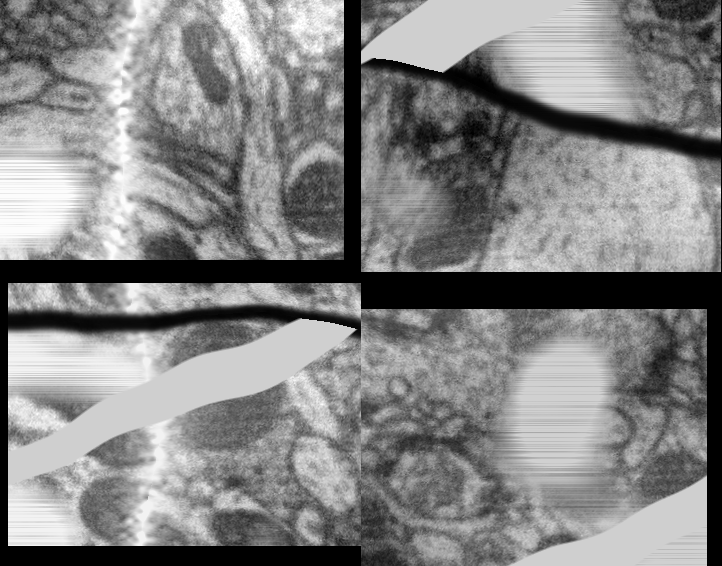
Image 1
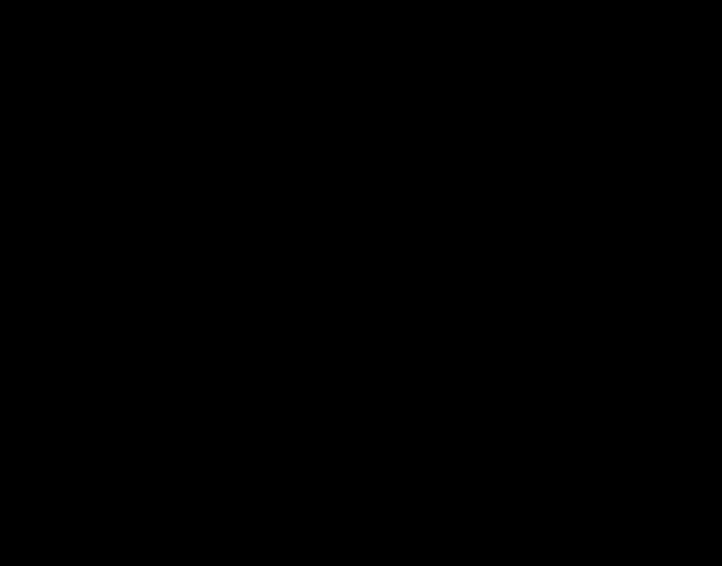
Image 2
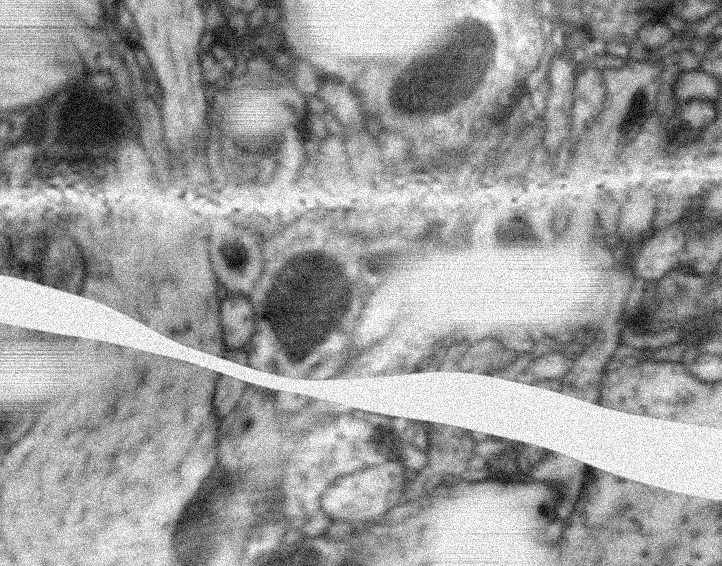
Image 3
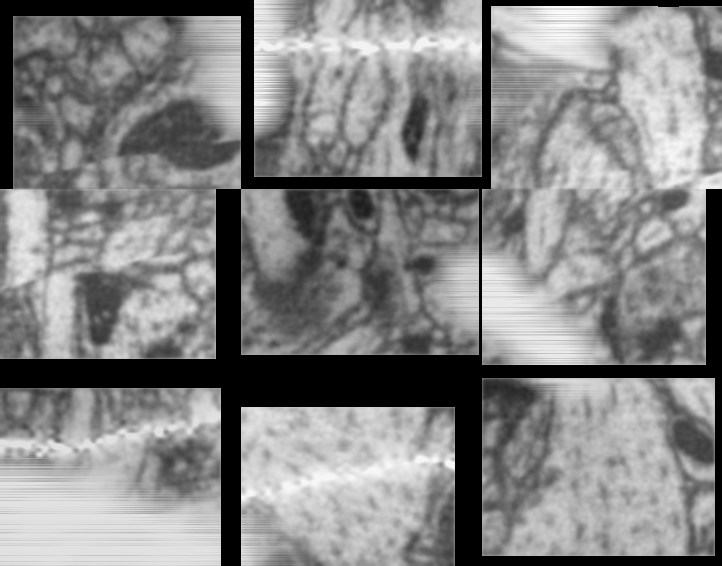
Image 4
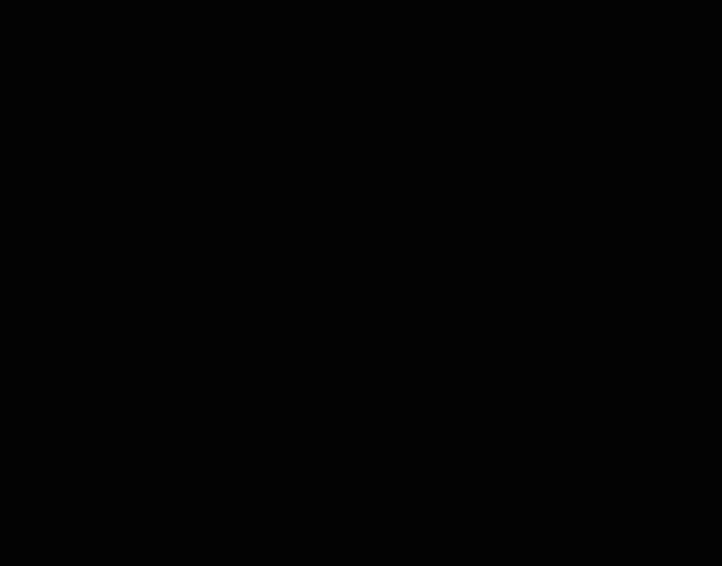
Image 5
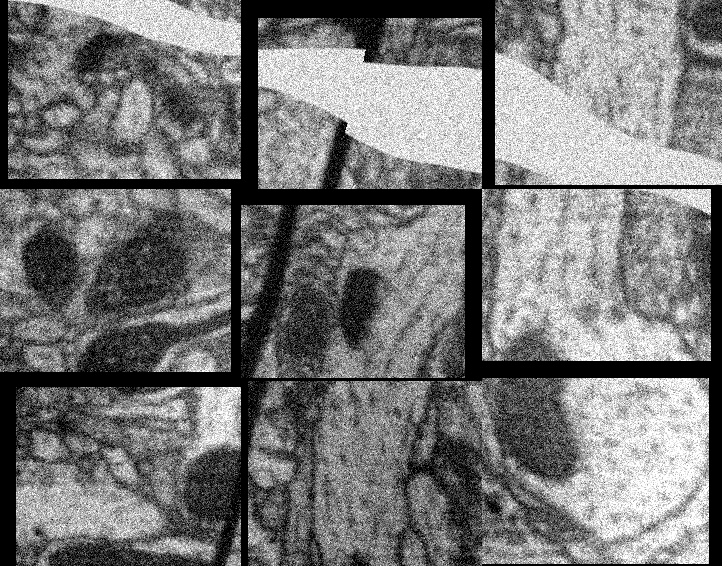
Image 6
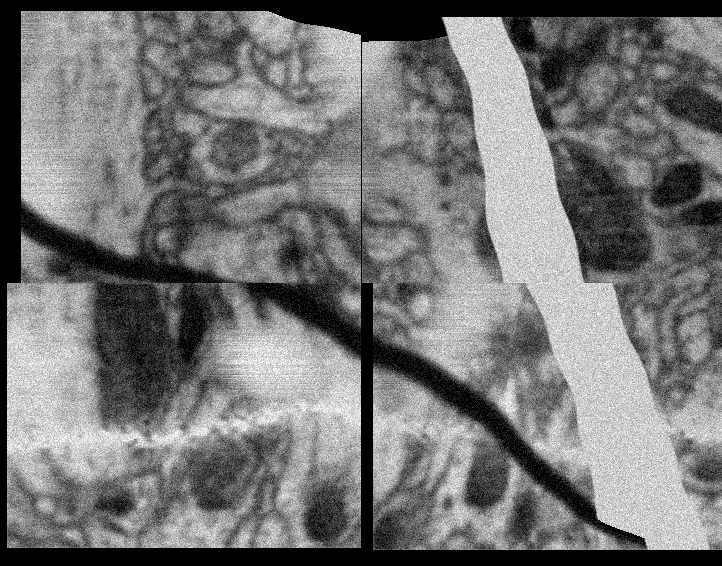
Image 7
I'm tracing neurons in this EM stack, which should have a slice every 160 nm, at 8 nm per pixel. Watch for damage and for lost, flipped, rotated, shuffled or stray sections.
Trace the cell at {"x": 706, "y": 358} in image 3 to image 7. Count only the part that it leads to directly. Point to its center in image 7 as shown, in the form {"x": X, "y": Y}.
{"x": 693, "y": 331}

